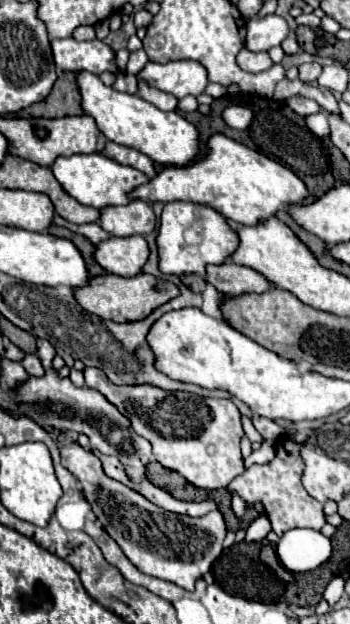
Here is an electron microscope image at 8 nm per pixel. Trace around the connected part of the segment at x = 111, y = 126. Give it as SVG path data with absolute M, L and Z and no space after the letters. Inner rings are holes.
M78 72L78 88L82 94L84 112L96 118L98 128L108 140L136 148L162 166L188 166L200 154L198 128L178 112L162 112L154 104L134 94L116 92L110 86L104 86L102 80L90 72Z

